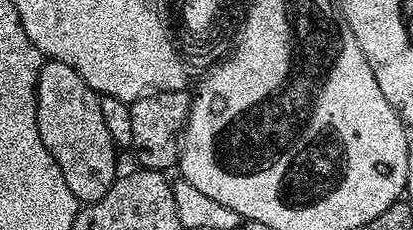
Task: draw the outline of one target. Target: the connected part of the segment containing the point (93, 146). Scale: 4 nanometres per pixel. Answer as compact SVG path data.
M49 59L43 60L42 69L38 72L38 106L36 107L36 123L40 131L40 139L44 139L44 147L56 159L60 171L64 171L64 183L68 183L72 195L80 203L99 201L119 176L118 156L120 150L115 145L112 135L108 135L108 127L104 123L104 115L100 115L100 97L92 87L68 63L60 63Z

